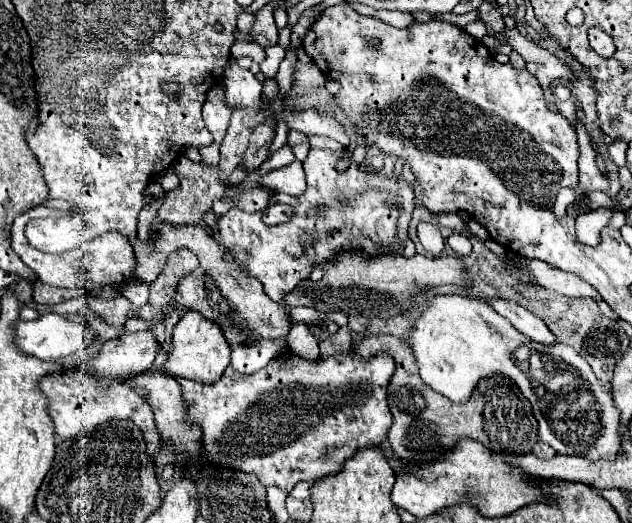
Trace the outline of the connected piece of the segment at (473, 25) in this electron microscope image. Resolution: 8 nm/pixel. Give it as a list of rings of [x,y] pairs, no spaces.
[[[476,20],[476,22],[470,22],[466,28],[464,28],[468,34],[472,34],[472,38],[482,38],[486,34],[492,34],[492,30],[482,22],[482,20]]]

